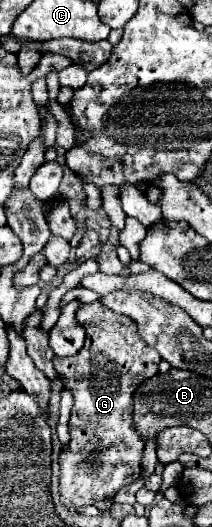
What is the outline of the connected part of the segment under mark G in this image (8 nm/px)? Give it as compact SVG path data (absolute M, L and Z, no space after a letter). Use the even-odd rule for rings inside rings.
M100 302L82 304L76 312L78 324L86 330L84 348L72 358L54 358L54 368L62 378L64 386L74 396L72 416L70 416L70 444L60 454L60 492L62 502L70 506L70 510L80 510L80 506L94 504L98 500L114 498L114 494L140 478L142 466L140 458L144 452L144 442L138 438L132 428L132 392L136 386L158 374L160 354L146 346L144 340L136 332L136 322L124 314L116 314Z

